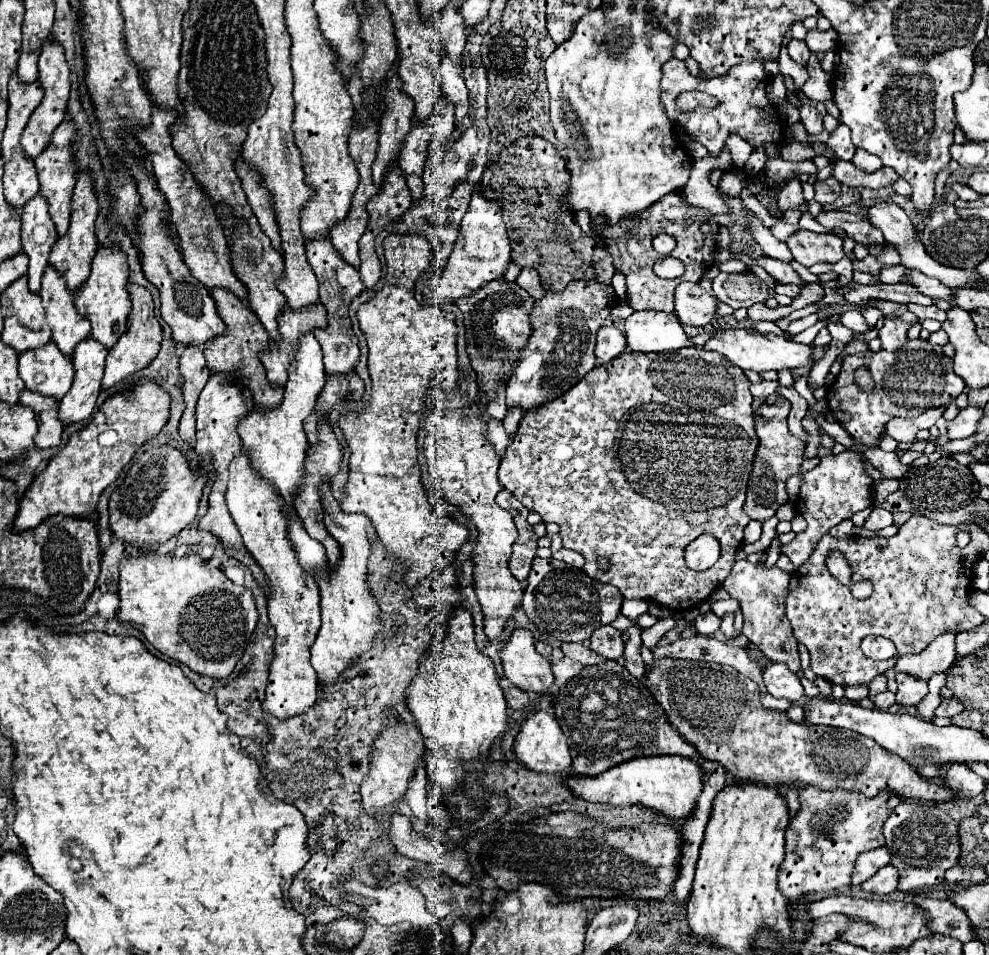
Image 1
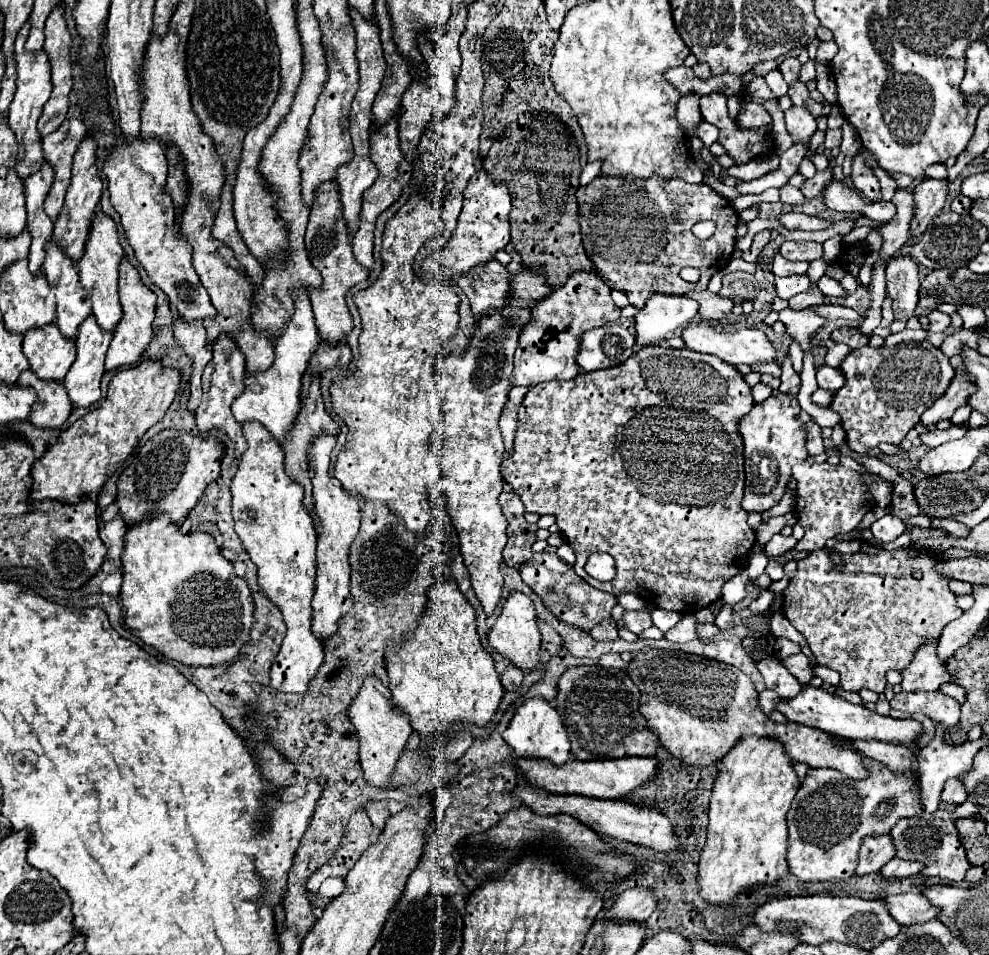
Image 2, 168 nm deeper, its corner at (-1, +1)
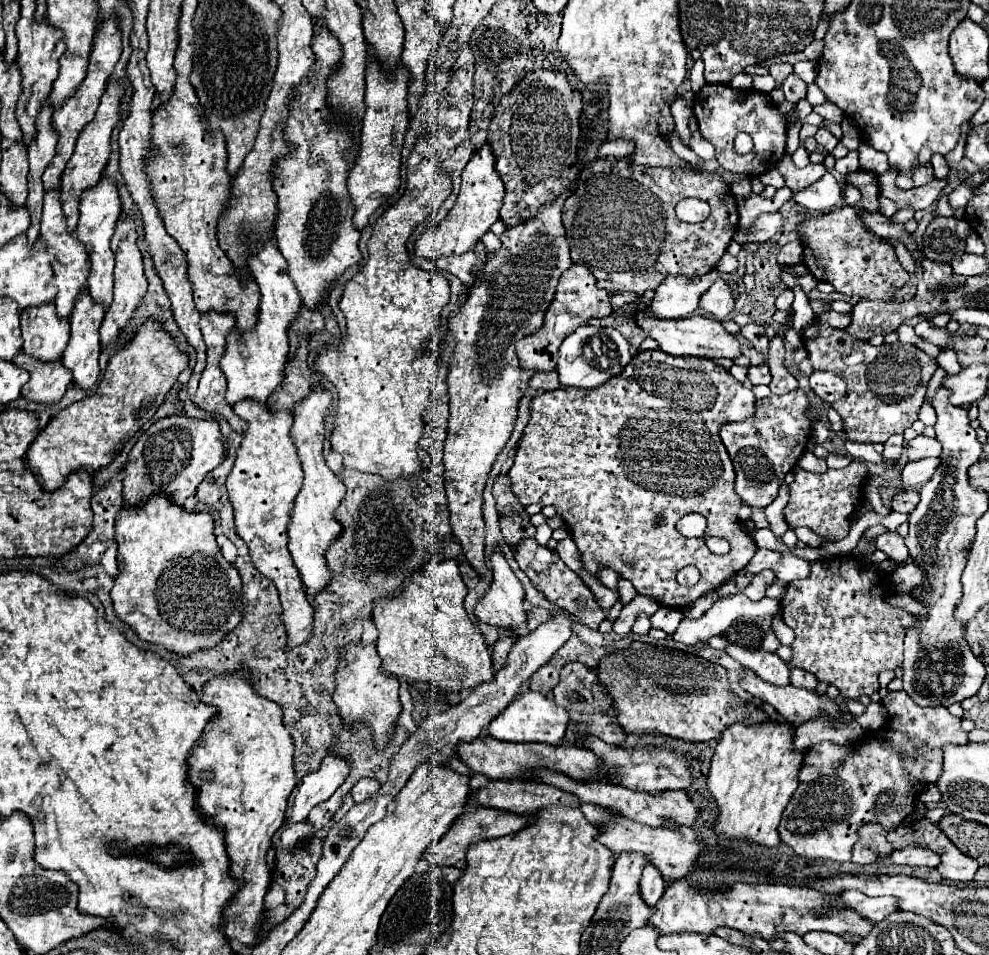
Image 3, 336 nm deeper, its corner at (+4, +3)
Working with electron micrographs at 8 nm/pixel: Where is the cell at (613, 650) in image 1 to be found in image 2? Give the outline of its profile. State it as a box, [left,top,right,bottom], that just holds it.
[589,618,619,642]

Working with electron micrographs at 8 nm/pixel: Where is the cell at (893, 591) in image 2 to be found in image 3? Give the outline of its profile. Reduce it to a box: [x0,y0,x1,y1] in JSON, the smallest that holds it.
[782,556,914,698]

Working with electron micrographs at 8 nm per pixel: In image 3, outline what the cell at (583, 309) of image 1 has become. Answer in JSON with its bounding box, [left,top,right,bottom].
[516,264,612,372]

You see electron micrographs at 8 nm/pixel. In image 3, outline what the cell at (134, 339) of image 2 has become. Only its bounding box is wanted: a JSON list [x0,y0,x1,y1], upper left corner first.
[100,212,146,346]

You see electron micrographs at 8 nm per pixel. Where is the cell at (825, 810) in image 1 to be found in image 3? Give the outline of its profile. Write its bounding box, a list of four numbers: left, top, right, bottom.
[778,690,968,862]

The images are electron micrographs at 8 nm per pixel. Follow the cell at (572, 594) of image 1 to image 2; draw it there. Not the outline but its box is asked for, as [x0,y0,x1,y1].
[519,552,617,632]

